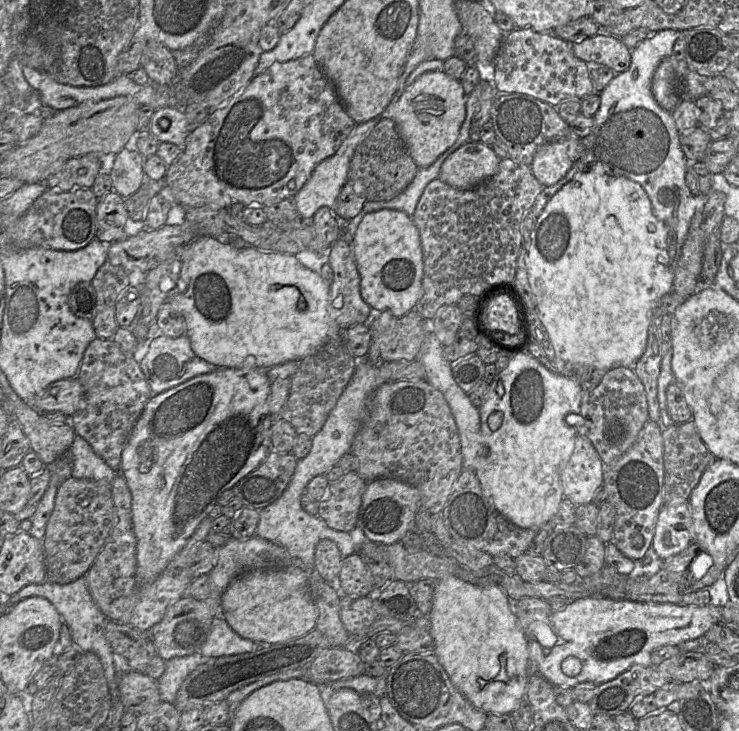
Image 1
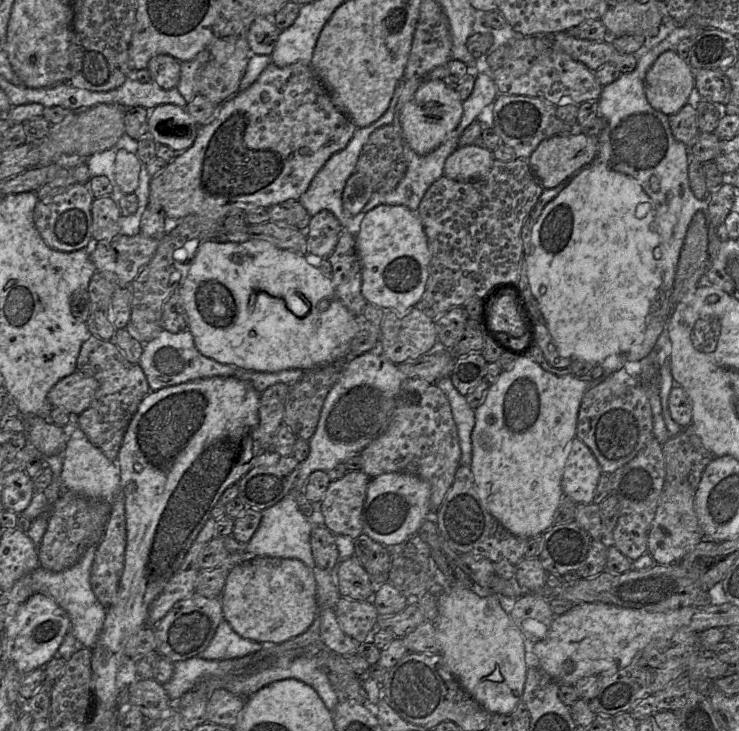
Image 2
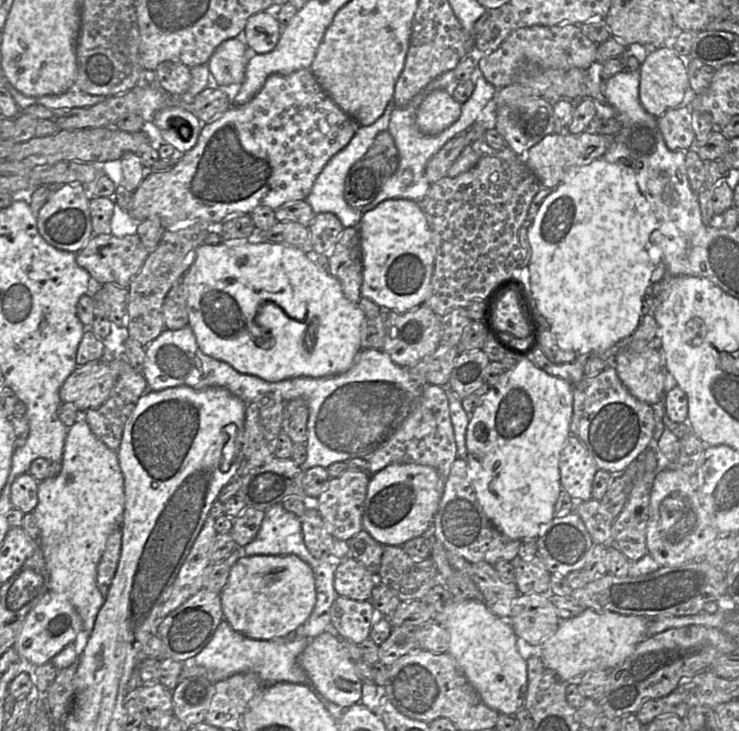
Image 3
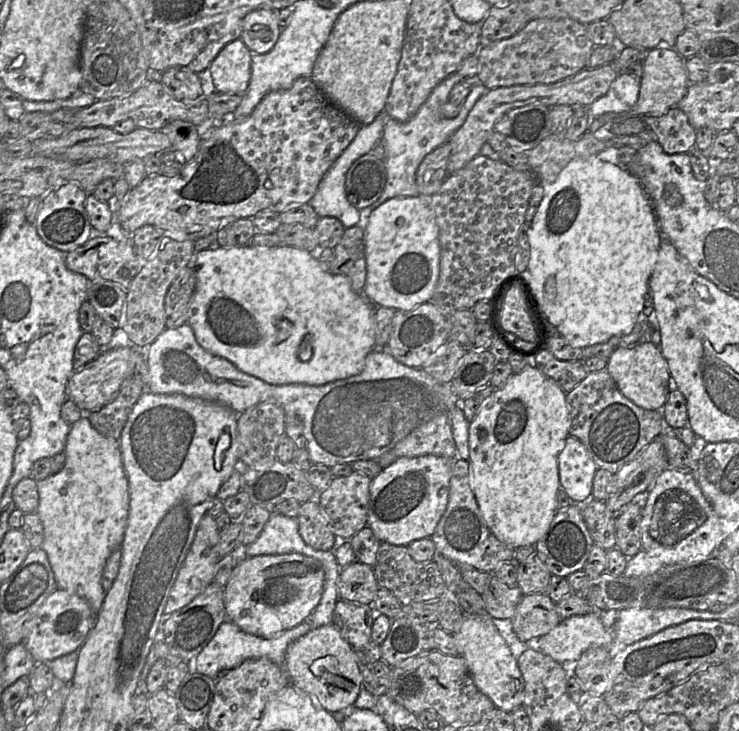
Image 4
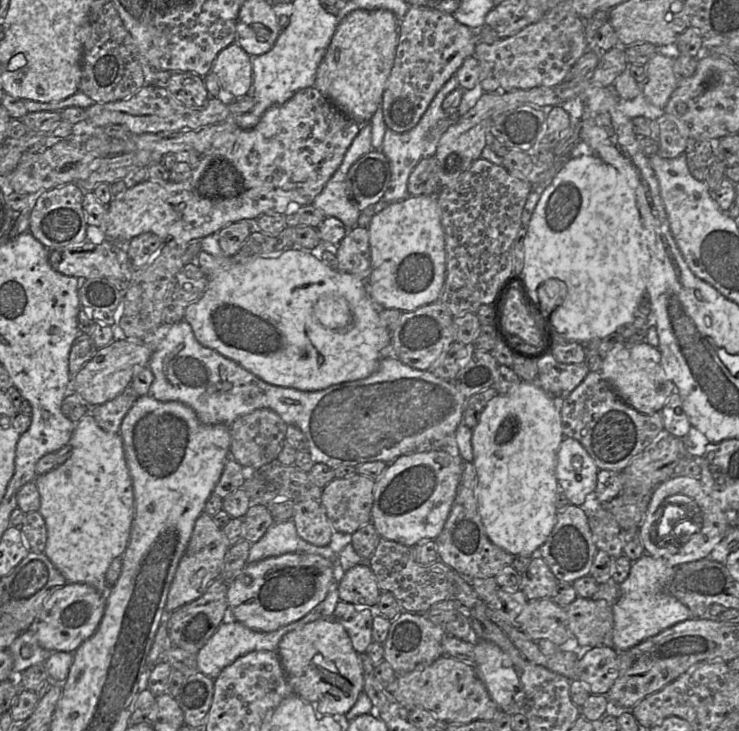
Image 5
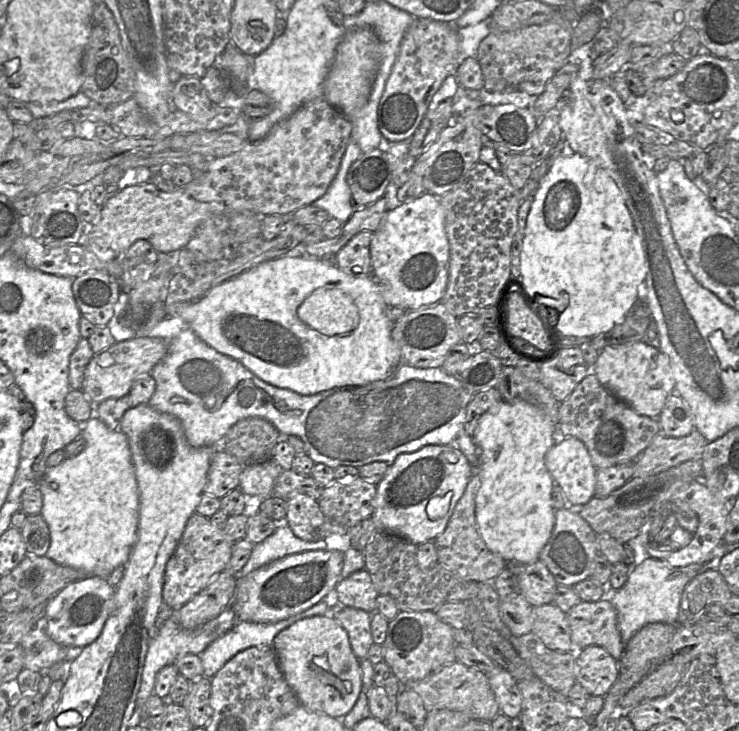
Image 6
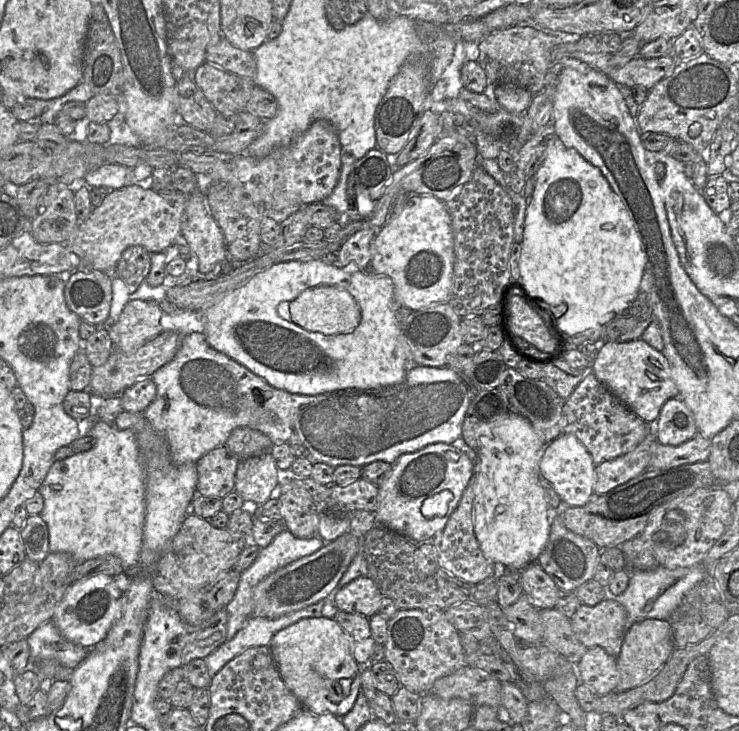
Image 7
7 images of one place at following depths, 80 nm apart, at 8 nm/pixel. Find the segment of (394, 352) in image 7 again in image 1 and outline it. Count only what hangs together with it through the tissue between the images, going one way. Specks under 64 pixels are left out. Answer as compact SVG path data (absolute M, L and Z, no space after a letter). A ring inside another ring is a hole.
M203 236L187 244L178 246L167 261L171 261L170 271L176 261L181 261L180 275L175 287L168 292L168 300L184 317L186 335L190 339L192 350L197 356L214 364L218 368L260 368L269 369L288 361L301 360L315 353L328 339L341 335L342 329L329 314L330 286L319 273L303 266L295 255L264 251L254 246L235 248L219 242L215 237Z

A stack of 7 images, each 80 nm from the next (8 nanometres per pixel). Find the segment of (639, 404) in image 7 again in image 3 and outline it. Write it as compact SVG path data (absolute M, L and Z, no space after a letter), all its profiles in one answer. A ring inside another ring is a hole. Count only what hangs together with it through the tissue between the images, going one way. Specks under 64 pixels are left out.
M647 348L642 352L622 350L615 357L614 368L636 399L651 406L662 401L667 370L665 358L657 349Z

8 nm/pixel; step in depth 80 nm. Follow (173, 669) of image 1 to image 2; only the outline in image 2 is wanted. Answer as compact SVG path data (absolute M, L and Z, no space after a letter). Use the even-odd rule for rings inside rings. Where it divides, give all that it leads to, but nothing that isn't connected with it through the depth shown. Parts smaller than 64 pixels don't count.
M195 656L174 663L174 671L169 682L163 685L173 703L188 691L194 689L199 681L219 668L219 661L210 661Z

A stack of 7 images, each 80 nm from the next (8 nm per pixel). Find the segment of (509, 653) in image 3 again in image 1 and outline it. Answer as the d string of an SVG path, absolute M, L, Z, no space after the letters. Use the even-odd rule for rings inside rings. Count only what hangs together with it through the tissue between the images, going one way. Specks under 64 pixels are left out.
M445 575L436 582L428 618L435 643L434 654L453 685L474 707L486 714L510 715L525 698L530 657L528 639L510 609L510 599L505 592L495 584L471 584L454 575Z

